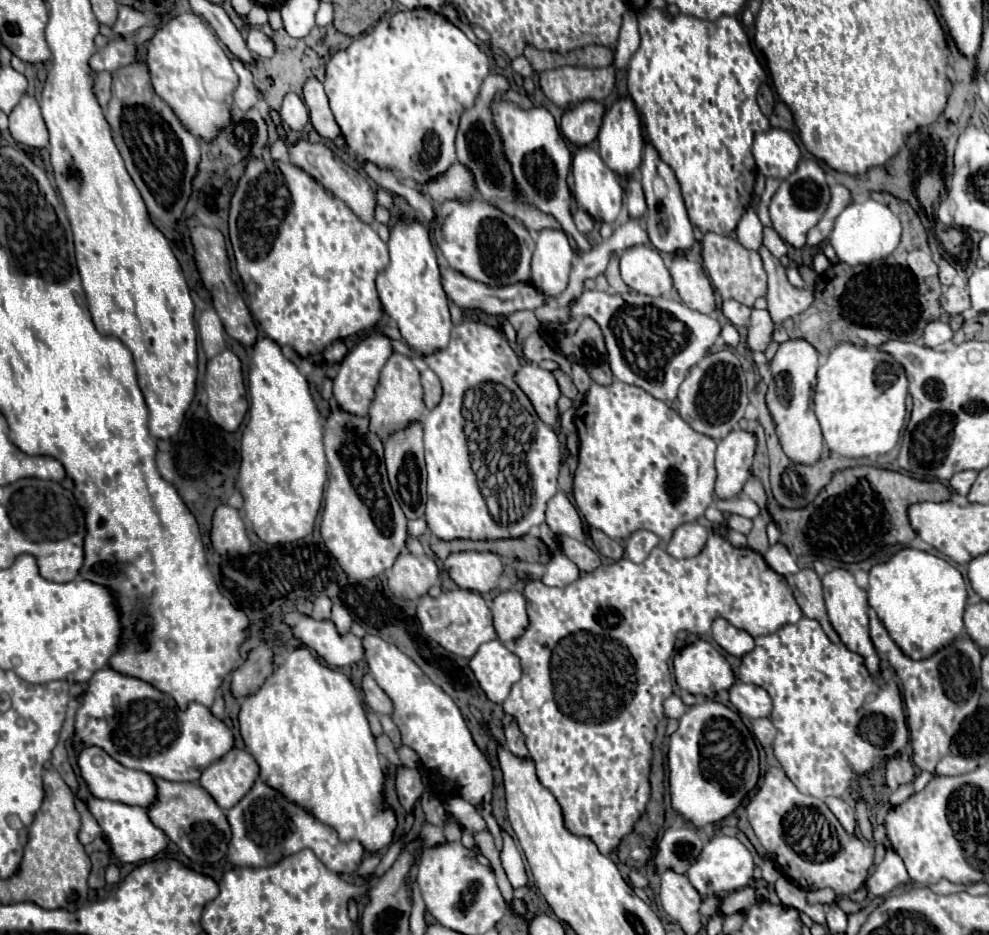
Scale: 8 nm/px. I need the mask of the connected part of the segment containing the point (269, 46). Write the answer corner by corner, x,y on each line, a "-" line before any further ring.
252,29
248,33
248,49
254,53
254,55
260,55
260,57
272,57
274,55
274,41
260,29

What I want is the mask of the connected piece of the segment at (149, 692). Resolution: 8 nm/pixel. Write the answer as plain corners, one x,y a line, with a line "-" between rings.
110,667
96,671
88,681
88,689
76,713
76,735
76,749
98,745
124,767
144,767
144,773
154,777
192,783
200,779
200,773
210,763
234,747
232,731
216,719
208,707
190,703
186,711
180,711
172,697

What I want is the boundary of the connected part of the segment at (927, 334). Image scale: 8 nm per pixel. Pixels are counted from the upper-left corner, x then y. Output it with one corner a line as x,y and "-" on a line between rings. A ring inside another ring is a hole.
932,321
932,323
928,323
928,327
924,327
924,335
922,335
922,339
924,339
926,347
938,347
938,345
950,341
952,335
954,335
954,331
950,329
948,323

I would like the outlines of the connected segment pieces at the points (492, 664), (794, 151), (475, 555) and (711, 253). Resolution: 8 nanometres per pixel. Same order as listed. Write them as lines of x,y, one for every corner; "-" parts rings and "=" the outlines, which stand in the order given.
498,639
478,647
476,655
470,659
470,669
492,703
504,703
512,685
520,679
520,659
=
770,129
754,137
752,147
758,171
764,177
786,179
800,161
800,149
784,129
=
478,551
452,553
444,561
444,567
460,589
470,589
476,593
490,593
496,589
504,571
498,555
=
706,233
702,239
702,259
704,259
704,269
712,285
722,295
722,299
736,299
746,307
752,307
758,297
766,295
766,271
762,267
762,259
758,251
750,251
742,247
732,237

